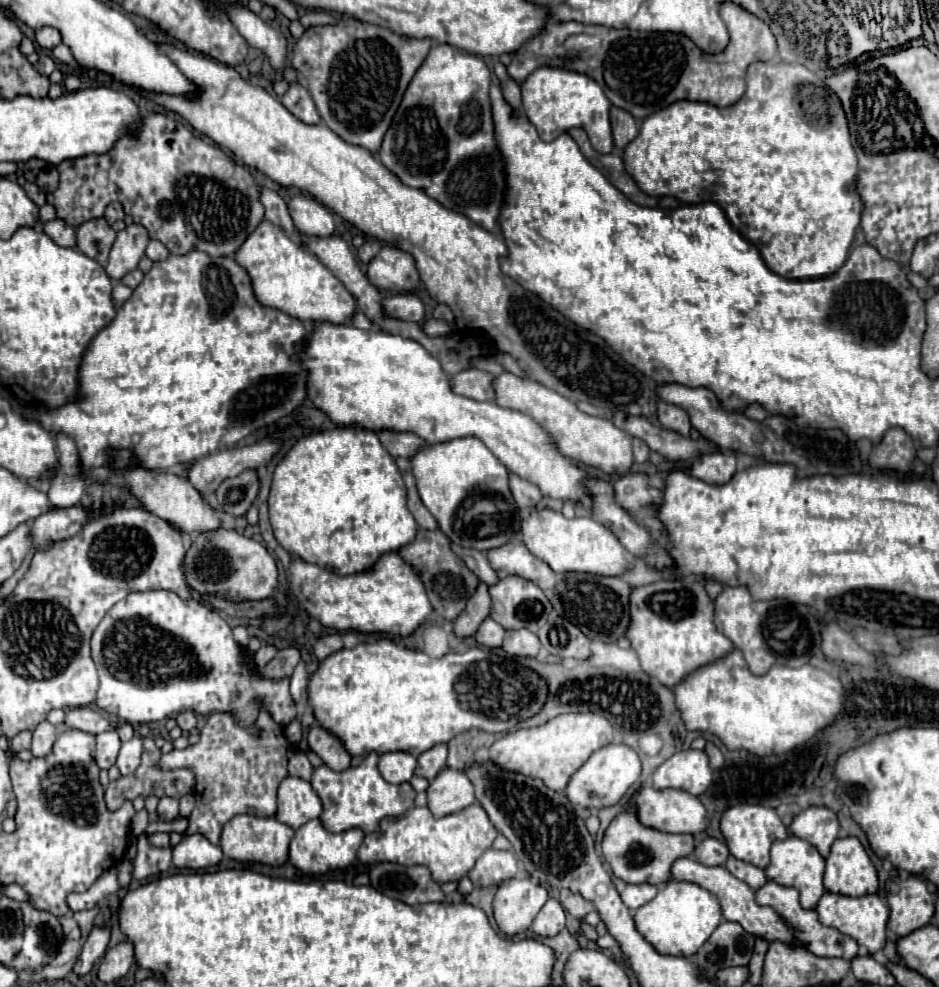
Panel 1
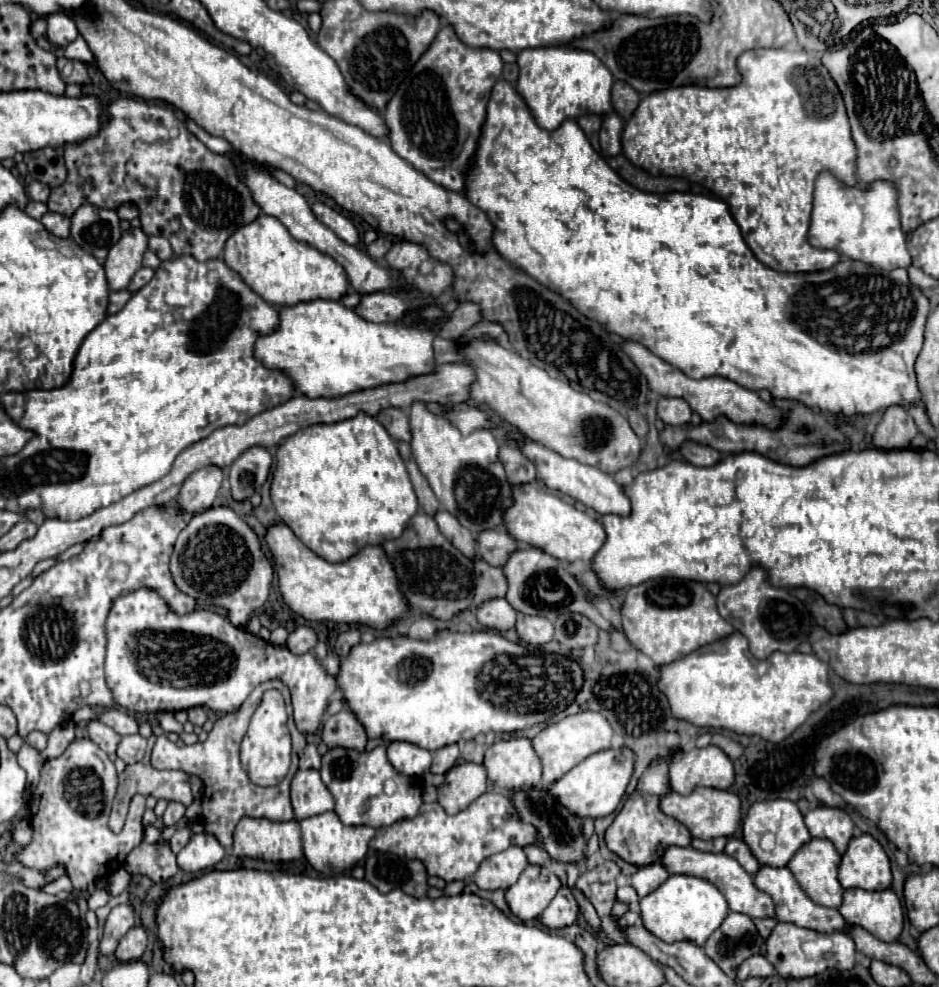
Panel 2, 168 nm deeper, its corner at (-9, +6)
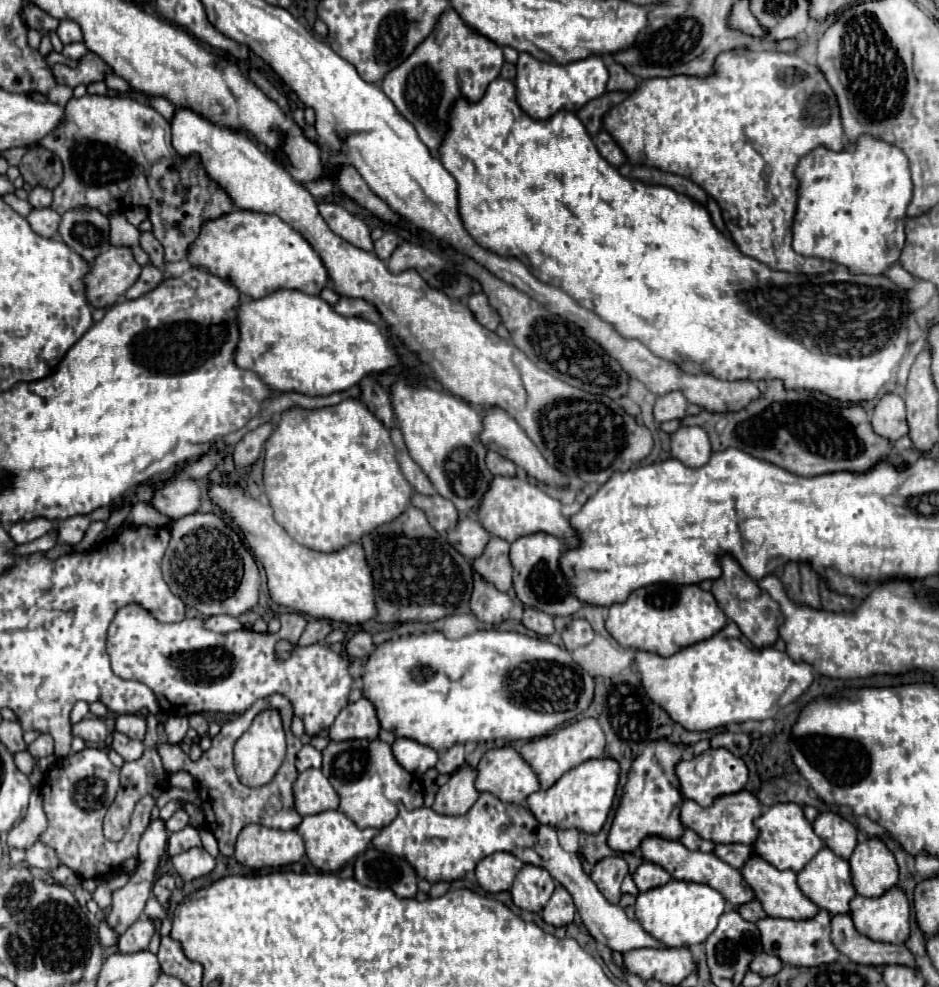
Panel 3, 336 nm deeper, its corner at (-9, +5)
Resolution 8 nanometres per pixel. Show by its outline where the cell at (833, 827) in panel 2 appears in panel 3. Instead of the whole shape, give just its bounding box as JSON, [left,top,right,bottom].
[813,812,857,860]

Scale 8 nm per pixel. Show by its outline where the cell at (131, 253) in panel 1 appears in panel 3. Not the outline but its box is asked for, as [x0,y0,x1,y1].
[83,246,141,308]

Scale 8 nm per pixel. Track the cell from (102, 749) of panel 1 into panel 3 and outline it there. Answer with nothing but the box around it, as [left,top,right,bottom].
[71,718,107,744]

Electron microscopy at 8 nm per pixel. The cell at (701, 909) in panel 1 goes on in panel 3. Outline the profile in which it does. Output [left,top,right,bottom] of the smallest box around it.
[635,880,727,948]

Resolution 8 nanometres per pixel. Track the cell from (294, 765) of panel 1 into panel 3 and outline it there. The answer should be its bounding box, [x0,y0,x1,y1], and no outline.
[297,744,321,772]

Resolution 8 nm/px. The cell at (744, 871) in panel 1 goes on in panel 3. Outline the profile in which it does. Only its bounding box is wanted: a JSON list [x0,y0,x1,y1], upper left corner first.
[713,844,751,870]

